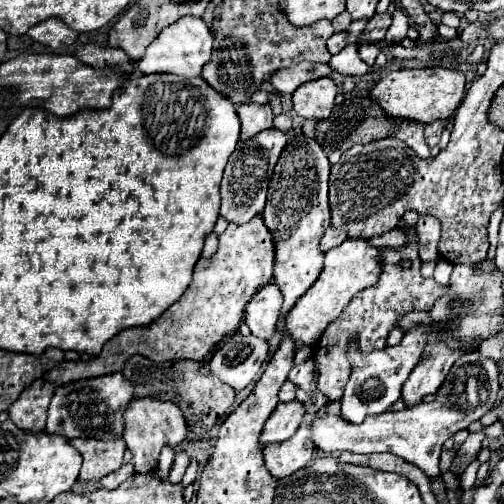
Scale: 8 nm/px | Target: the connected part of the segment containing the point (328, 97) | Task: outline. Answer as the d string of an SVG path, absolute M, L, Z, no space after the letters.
M320 78L314 82L306 82L292 94L294 110L302 118L326 120L334 108L338 86L332 78Z

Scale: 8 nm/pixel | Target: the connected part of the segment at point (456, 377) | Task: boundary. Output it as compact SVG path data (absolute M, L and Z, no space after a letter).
M470 350L456 360L452 370L446 376L446 382L436 392L434 402L420 402L414 408L406 408L402 412L382 412L368 416L362 424L346 422L338 416L316 416L312 426L314 444L322 452L356 452L356 454L374 454L374 452L390 452L406 462L418 466L428 478L438 478L438 458L442 446L456 432L466 430L472 422L480 420L498 400L500 392L500 368L492 358L480 356L478 350Z

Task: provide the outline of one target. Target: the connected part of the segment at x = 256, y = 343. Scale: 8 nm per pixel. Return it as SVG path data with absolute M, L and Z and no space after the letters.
M236 332L226 340L208 362L210 372L234 390L246 388L260 372L268 356L268 342L254 334L242 336Z

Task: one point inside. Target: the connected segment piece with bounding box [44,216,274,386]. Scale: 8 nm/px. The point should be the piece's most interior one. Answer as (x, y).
(212, 307)

